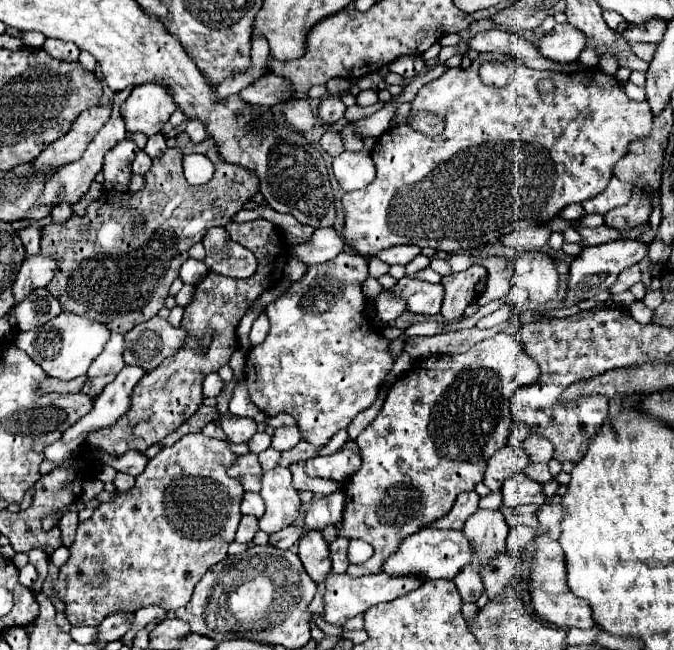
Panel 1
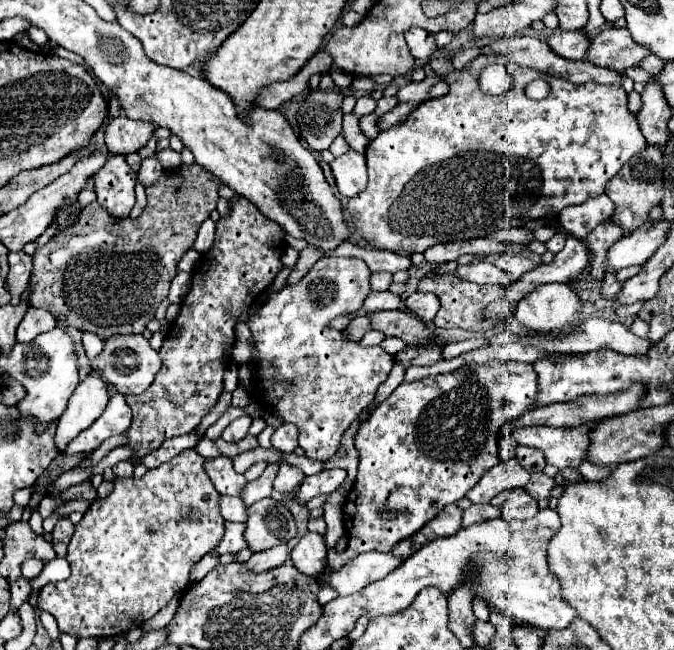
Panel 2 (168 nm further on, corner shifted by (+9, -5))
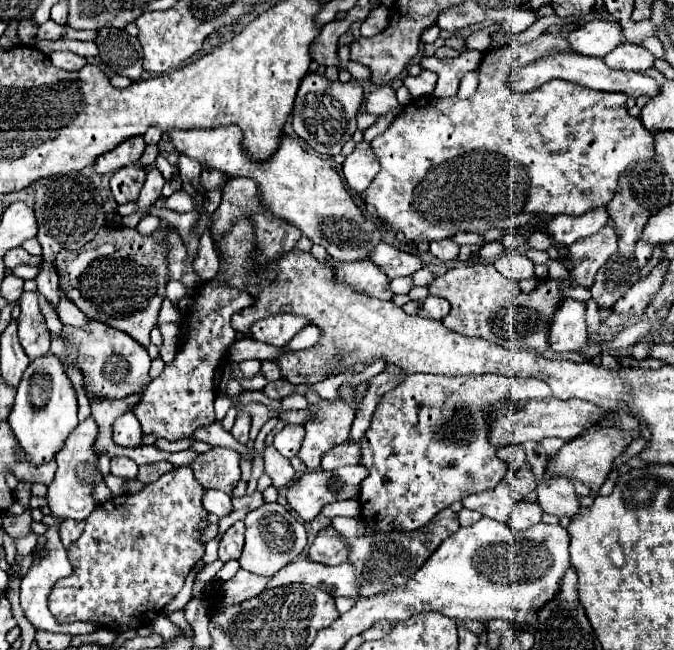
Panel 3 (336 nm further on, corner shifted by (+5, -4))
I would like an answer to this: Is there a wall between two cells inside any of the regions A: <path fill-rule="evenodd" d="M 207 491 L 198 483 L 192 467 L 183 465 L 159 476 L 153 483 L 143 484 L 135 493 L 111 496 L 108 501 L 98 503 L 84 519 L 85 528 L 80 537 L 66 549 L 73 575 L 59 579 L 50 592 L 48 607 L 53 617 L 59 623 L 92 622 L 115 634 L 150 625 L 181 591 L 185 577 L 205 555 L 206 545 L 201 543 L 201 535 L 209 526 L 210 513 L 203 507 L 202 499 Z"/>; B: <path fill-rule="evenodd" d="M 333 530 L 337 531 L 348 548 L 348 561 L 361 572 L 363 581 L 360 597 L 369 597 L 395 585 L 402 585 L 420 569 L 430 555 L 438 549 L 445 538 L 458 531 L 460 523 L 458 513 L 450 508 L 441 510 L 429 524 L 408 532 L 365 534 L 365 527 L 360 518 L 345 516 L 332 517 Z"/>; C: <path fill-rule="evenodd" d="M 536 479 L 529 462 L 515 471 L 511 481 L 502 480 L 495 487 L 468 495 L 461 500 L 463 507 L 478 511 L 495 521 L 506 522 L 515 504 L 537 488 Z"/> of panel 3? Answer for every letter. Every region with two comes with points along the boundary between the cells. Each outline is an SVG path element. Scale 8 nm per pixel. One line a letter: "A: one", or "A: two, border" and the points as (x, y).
A: one
B: one
C: one

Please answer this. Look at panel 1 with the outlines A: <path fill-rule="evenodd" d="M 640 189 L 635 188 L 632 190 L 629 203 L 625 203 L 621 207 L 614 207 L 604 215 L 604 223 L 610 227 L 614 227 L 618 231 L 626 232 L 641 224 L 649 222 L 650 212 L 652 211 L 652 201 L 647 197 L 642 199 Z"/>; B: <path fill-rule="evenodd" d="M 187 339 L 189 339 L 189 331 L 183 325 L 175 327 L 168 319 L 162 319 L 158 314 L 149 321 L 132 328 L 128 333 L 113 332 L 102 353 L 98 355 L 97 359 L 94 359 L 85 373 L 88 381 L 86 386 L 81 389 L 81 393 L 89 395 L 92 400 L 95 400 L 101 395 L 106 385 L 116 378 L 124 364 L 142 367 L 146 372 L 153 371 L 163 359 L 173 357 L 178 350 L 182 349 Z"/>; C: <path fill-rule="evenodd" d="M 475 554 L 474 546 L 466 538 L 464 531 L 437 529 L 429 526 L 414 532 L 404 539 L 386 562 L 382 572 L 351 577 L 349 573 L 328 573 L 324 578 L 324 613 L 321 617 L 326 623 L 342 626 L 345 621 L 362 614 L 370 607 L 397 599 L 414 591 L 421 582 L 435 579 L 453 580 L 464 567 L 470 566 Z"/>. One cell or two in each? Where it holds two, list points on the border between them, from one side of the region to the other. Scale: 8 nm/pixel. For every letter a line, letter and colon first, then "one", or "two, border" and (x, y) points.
A: one
B: two, border (125, 334), (122, 350), (122, 357), (125, 363)
C: two, border (382, 572), (396, 576), (411, 574), (421, 581)

